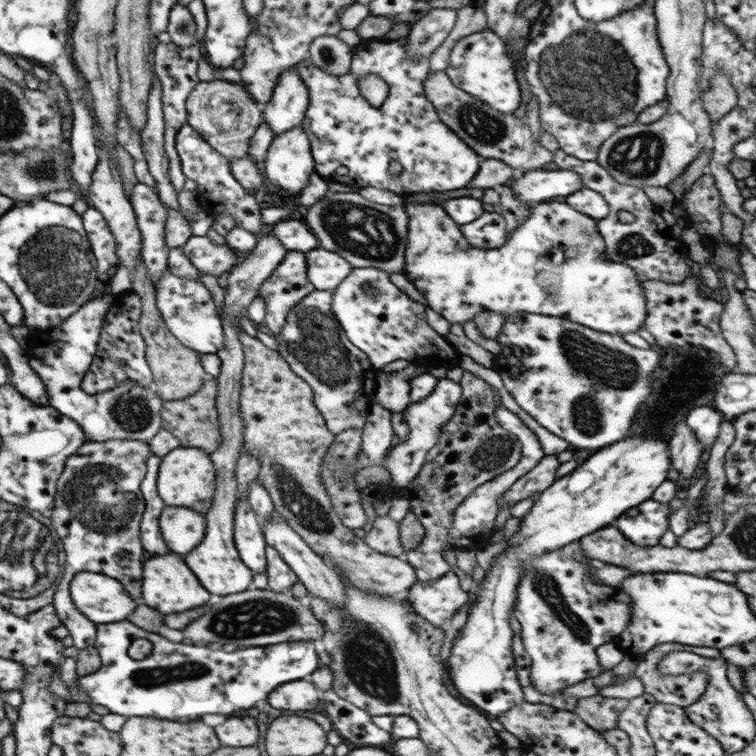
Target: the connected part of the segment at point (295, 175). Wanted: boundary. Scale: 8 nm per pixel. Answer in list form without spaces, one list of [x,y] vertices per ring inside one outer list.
[[[301,124],[272,139],[266,151],[264,174],[274,185],[283,188],[287,196],[295,197],[314,172],[311,142]]]

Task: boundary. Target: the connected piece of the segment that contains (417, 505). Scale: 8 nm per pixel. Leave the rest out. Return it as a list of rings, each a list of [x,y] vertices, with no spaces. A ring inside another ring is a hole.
[[[464,371],[459,380],[462,388],[462,395],[457,405],[454,416],[444,426],[441,426],[441,433],[438,435],[438,442],[434,448],[428,451],[426,466],[420,469],[416,480],[405,494],[410,500],[411,511],[421,520],[425,529],[425,537],[414,549],[404,554],[403,559],[414,568],[416,578],[420,582],[431,582],[440,578],[448,571],[452,571],[450,564],[442,557],[442,550],[453,548],[448,541],[448,534],[452,528],[452,517],[455,508],[472,492],[482,486],[485,482],[500,476],[508,469],[513,469],[521,457],[521,442],[513,433],[510,434],[504,427],[498,424],[495,412],[499,404],[496,402],[494,386],[486,383],[480,377],[476,377],[469,371]]]

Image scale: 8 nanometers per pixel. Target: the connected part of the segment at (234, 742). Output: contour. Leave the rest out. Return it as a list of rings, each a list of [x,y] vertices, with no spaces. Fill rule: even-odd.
[[[228,718],[224,724],[214,728],[224,746],[254,746],[258,742],[258,726],[254,718]]]

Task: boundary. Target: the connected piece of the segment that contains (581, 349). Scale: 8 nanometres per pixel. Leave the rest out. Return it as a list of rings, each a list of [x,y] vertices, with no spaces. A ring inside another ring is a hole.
[[[526,312],[506,318],[495,340],[501,348],[494,369],[502,374],[503,384],[518,406],[540,426],[576,446],[578,450],[596,450],[611,445],[630,430],[634,414],[652,392],[650,376],[662,360],[662,353],[655,347],[636,348],[620,335],[590,330],[564,318],[548,318]]]

